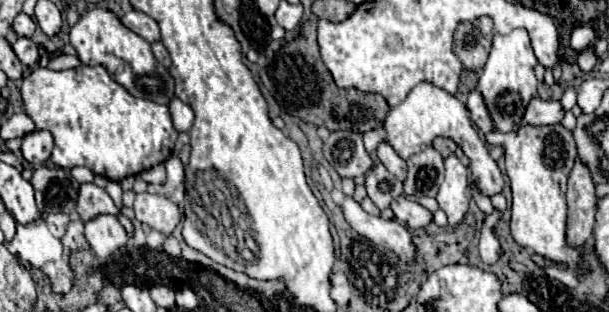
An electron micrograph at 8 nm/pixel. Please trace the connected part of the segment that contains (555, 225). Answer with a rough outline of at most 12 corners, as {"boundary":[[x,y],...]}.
{"boundary":[[561,126],[487,132],[505,148],[511,234],[579,268],[565,244],[565,178],[577,158]]}

